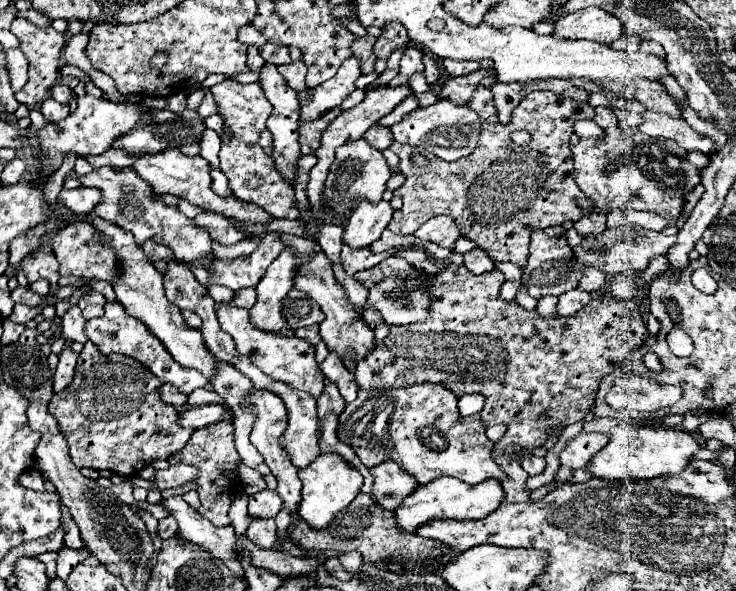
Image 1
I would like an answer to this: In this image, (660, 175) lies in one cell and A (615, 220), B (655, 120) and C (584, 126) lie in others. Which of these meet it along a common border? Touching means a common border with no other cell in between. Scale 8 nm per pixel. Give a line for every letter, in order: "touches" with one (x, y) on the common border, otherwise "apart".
A: touches (612, 208)
B: touches (669, 138)
C: touches (596, 137)

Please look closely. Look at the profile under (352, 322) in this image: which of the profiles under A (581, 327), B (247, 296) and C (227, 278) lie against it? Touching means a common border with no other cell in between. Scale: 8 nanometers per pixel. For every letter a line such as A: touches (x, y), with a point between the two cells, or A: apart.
A: touches (373, 335)
B: apart
C: touches (283, 240)

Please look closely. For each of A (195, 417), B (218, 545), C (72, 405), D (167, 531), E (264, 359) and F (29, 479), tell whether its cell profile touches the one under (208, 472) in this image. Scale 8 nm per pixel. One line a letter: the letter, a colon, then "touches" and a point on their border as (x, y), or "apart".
A: touches (210, 423)
B: touches (210, 521)
C: touches (182, 447)
D: apart
E: apart
F: apart

